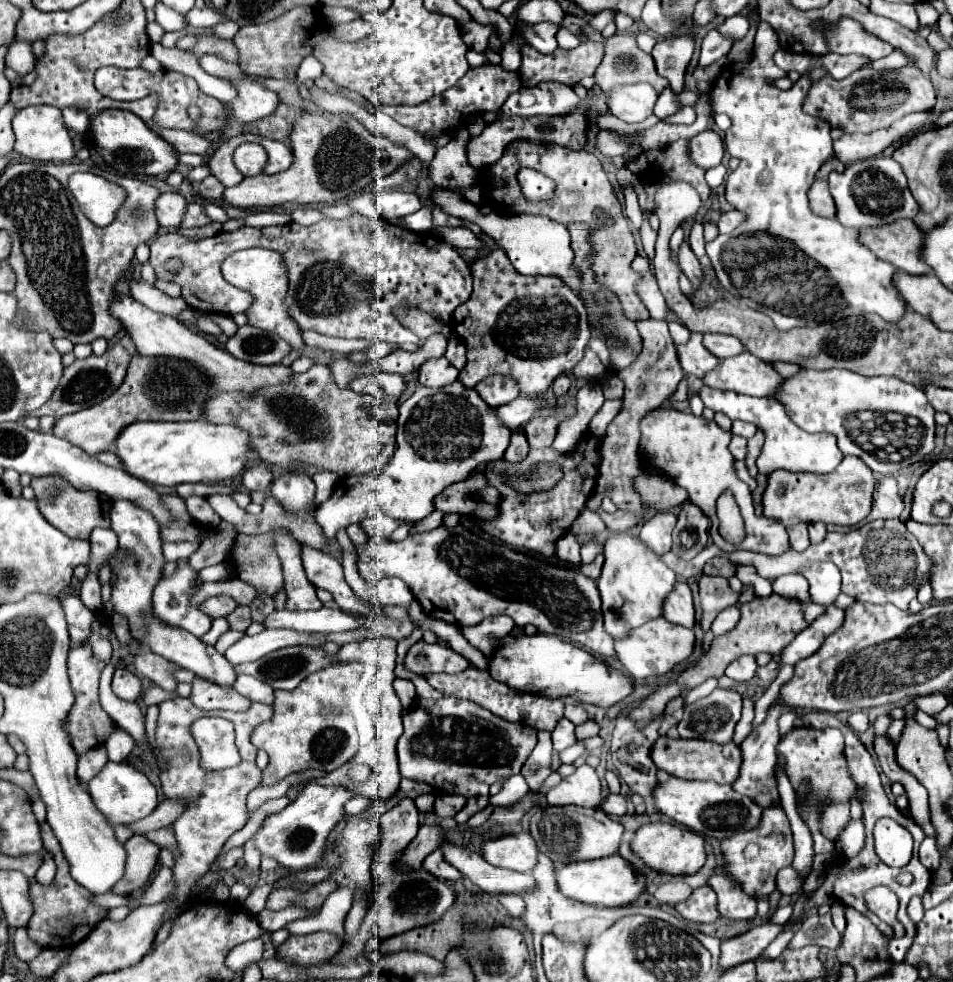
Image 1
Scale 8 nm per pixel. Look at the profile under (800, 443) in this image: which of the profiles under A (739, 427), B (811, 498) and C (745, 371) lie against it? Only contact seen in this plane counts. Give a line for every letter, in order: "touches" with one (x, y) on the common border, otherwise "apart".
A: touches (747, 421)
B: touches (808, 471)
C: touches (739, 392)

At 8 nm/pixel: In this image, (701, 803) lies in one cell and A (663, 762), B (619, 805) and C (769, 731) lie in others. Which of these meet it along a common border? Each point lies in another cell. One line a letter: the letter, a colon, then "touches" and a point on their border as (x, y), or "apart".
A: touches (700, 780)
B: apart
C: touches (747, 796)

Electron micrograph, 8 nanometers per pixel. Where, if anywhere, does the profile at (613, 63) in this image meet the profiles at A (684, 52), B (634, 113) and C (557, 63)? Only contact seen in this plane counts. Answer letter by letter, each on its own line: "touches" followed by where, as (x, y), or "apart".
A: touches (657, 72)
B: touches (636, 83)
C: touches (602, 57)

